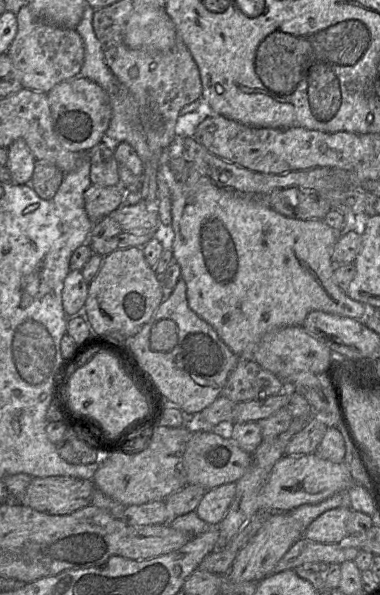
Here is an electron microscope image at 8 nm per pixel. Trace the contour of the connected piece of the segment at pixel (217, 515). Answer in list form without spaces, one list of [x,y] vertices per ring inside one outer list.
[[[227,483],[206,490],[195,510],[197,515],[209,525],[217,526],[224,518],[235,493],[235,483]]]

